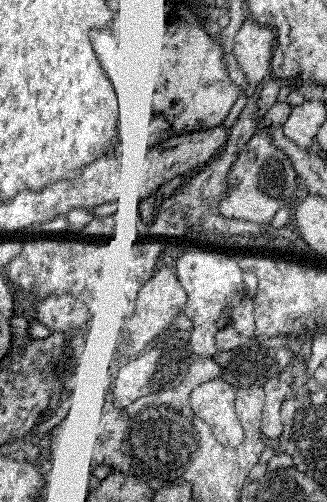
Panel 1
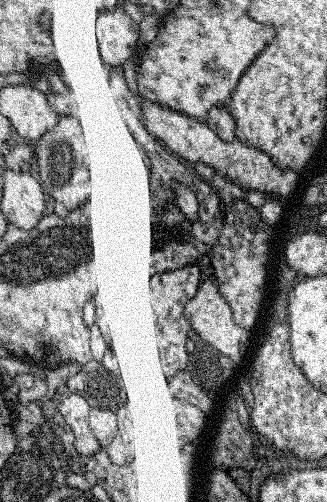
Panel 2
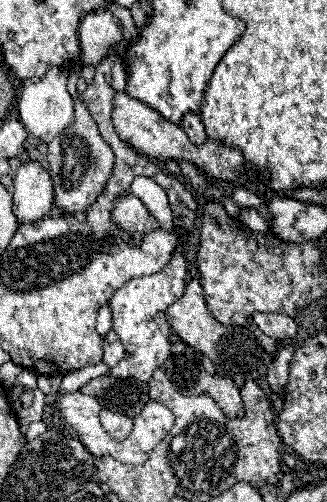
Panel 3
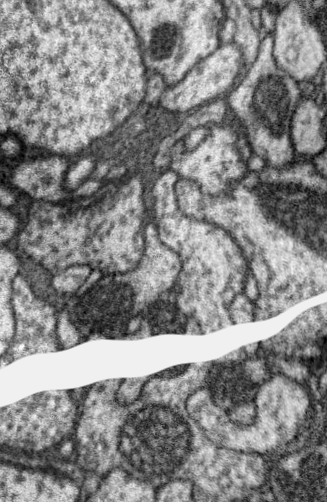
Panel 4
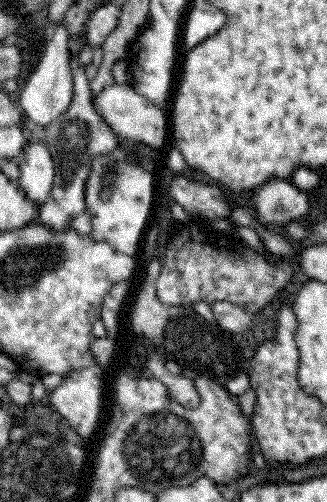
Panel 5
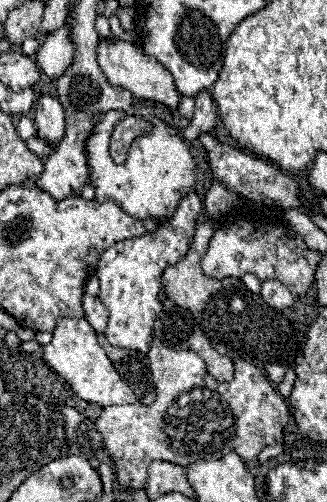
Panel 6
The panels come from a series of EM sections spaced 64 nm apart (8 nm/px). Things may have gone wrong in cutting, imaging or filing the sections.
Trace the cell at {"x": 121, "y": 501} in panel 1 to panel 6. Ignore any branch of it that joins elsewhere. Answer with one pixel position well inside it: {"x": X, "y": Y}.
{"x": 224, "y": 486}

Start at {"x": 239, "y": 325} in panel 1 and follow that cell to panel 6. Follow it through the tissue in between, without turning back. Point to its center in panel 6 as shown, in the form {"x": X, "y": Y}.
{"x": 97, "y": 313}

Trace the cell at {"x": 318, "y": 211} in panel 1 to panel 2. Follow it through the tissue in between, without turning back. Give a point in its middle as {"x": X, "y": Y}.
{"x": 25, "y": 206}

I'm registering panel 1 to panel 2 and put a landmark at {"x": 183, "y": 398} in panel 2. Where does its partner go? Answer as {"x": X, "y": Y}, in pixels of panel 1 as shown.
{"x": 202, "y": 380}

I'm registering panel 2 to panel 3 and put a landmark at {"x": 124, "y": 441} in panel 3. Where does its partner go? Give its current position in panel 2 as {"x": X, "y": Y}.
{"x": 113, "y": 440}

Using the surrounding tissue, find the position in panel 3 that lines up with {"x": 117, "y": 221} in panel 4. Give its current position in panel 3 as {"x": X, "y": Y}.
{"x": 229, "y": 267}

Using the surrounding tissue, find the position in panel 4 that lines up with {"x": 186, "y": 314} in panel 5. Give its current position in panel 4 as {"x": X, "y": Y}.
{"x": 112, "y": 277}

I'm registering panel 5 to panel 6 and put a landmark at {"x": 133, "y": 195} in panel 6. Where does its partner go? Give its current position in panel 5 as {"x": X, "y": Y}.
{"x": 126, "y": 233}

